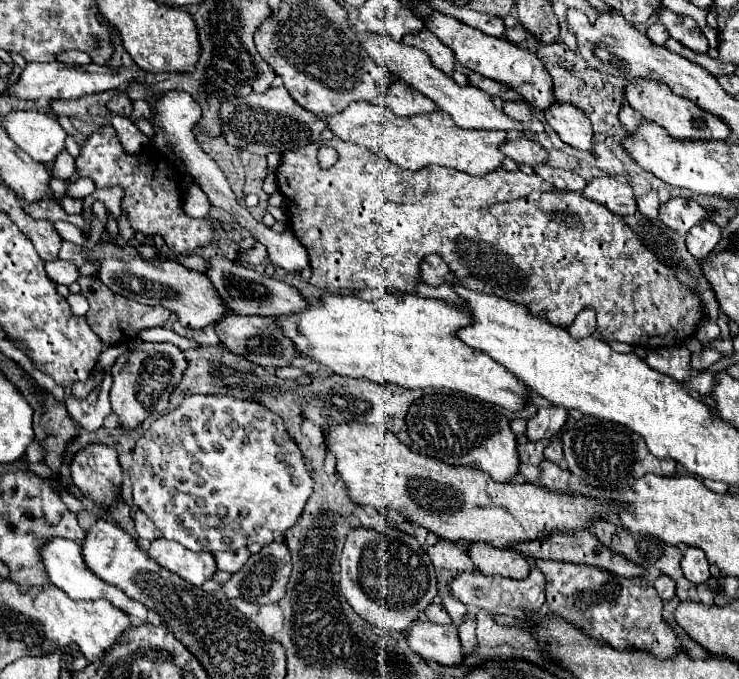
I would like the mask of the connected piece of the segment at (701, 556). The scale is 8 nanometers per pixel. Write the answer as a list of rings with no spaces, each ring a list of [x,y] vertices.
[[[687,547],[685,549],[683,559],[681,559],[681,571],[695,585],[707,583],[711,579],[709,561],[707,561],[705,553],[701,549],[697,549],[697,547]]]

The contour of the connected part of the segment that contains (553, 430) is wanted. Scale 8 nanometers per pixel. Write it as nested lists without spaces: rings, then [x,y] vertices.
[[[557,405],[541,407],[537,411],[537,415],[531,417],[527,423],[529,441],[541,441],[541,439],[557,435],[559,429],[567,423],[567,419],[569,419],[569,415],[567,415],[565,407],[557,407]]]

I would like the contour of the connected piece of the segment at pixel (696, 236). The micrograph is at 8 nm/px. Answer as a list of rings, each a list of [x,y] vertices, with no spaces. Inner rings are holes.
[[[703,221],[687,233],[685,243],[689,253],[695,259],[705,259],[713,251],[713,247],[719,243],[719,239],[721,239],[721,227],[711,221]]]

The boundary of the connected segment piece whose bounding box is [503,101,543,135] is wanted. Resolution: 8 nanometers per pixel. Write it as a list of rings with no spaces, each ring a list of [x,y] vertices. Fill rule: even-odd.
[[[503,101],[503,109],[511,117],[517,117],[517,121],[525,121],[525,125],[529,125],[529,129],[537,129],[537,135],[543,133],[543,123],[533,115],[533,109],[527,103],[523,103],[523,101]]]

